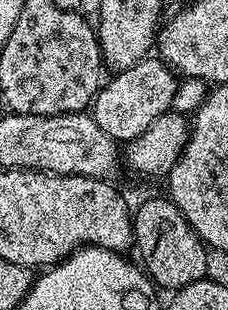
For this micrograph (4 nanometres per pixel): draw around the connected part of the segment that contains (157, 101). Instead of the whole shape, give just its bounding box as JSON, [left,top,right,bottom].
[92,58,178,143]

